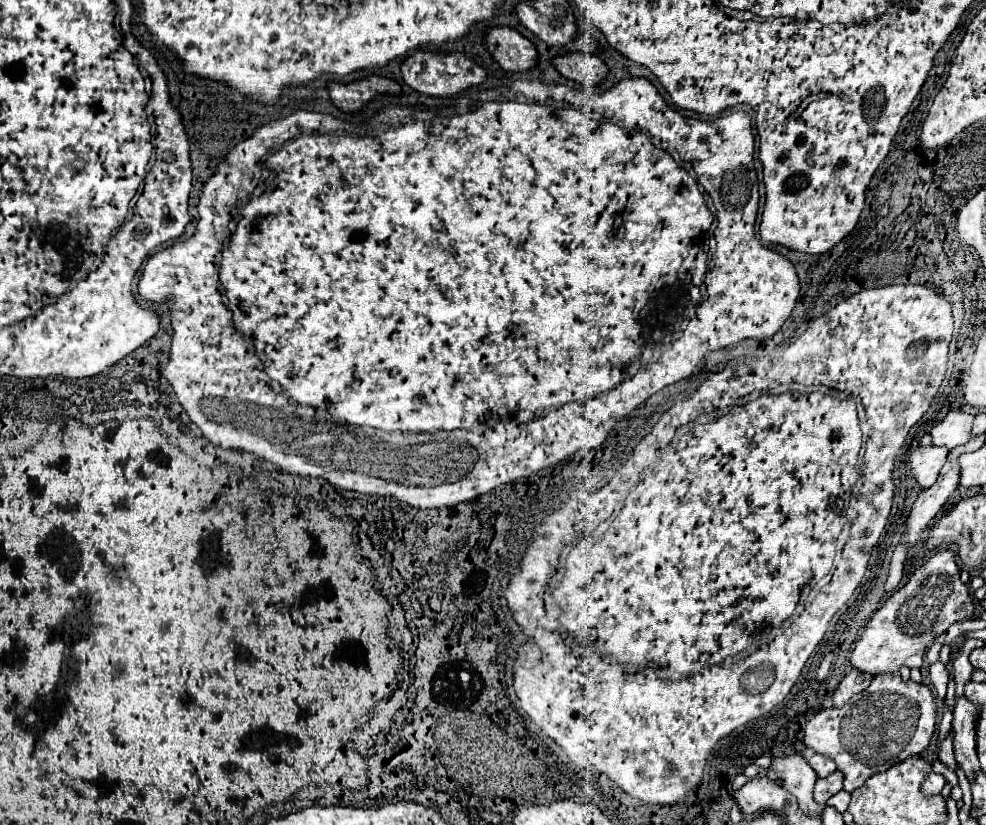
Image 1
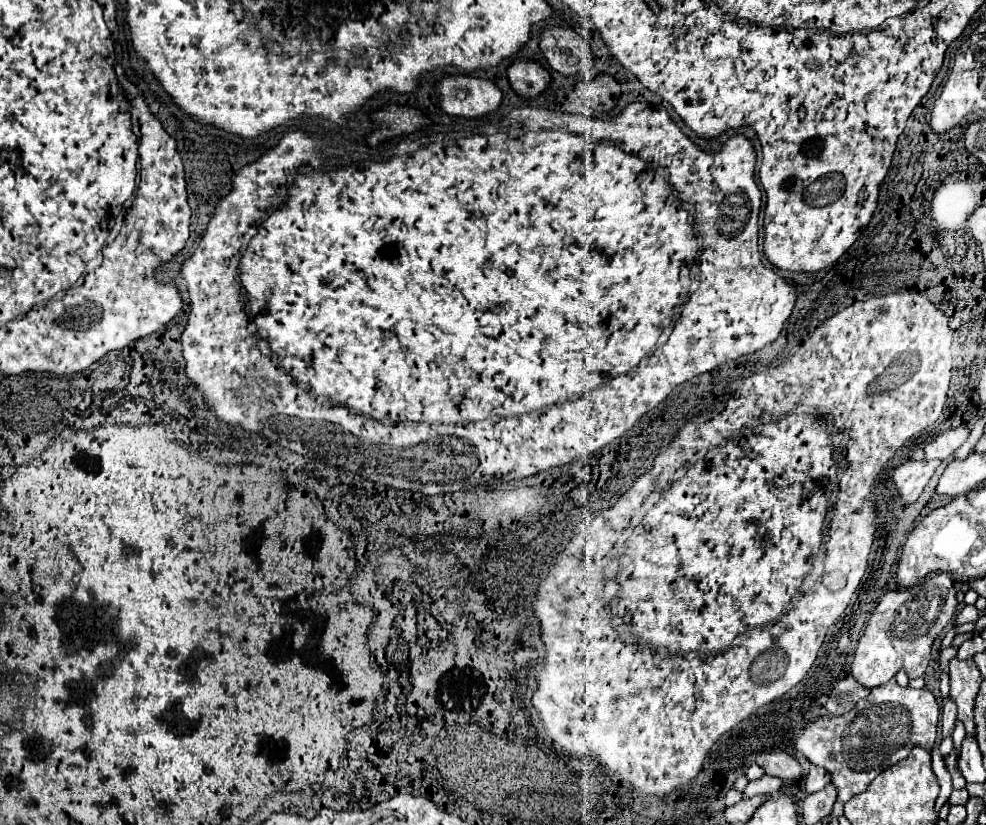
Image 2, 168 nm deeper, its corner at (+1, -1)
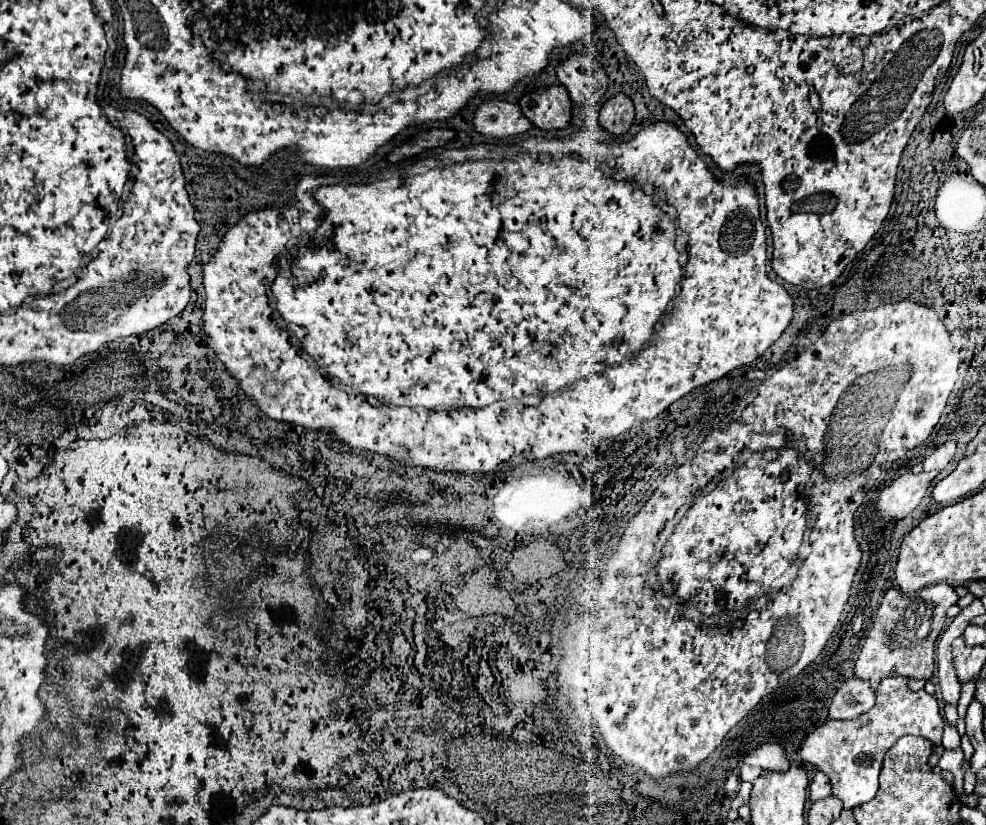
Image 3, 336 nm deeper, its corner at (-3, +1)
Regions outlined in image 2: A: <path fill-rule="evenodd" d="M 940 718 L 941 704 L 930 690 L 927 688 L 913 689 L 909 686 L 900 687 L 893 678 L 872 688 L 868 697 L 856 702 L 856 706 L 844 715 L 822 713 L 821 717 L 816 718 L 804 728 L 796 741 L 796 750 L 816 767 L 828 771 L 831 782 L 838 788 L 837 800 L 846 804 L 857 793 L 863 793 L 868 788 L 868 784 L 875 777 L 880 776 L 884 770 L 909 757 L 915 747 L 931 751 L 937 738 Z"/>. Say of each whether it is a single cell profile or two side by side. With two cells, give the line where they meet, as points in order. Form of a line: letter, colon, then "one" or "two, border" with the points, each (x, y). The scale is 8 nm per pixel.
A: one

